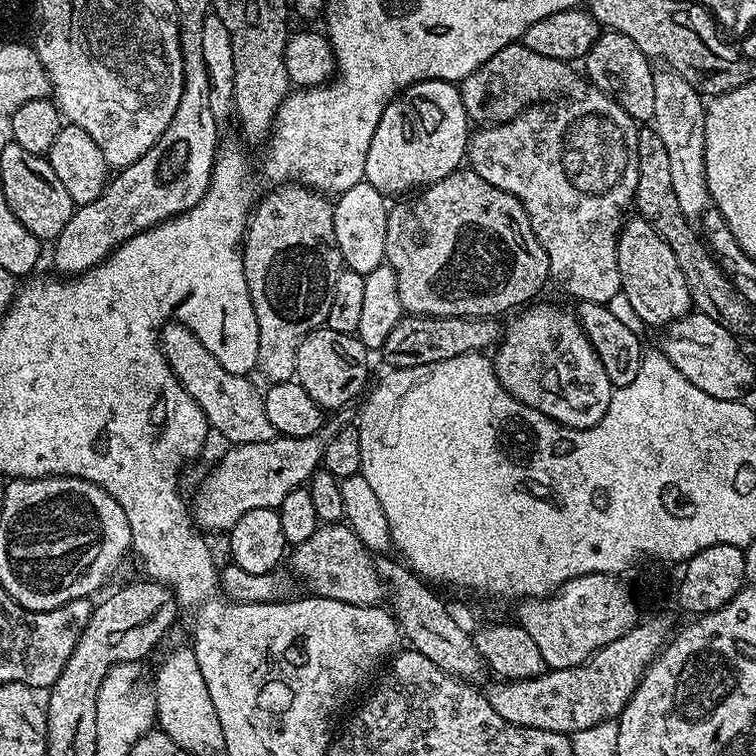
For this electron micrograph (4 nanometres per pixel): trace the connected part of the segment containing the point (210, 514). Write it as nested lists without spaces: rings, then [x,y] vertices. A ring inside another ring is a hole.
[[[278,434],[268,442],[231,445],[229,452],[209,474],[208,481],[201,486],[196,496],[196,505],[191,505],[190,515],[195,527],[205,533],[224,534],[236,525],[242,514],[250,510],[279,509],[282,498],[286,498],[290,490],[307,485],[323,465],[325,443],[325,437],[320,434],[306,438]]]

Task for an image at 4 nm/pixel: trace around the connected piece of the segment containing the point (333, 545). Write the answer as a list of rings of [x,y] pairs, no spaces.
[[[347,523],[321,524],[306,538],[306,542],[295,545],[290,552],[291,571],[301,581],[309,584],[317,596],[334,598],[338,602],[357,604],[358,606],[379,605],[386,596],[386,583],[379,576],[376,560],[368,547],[354,534]]]

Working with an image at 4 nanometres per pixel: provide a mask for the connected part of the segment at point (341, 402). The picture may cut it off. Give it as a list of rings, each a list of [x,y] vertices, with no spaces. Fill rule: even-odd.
[[[327,326],[316,328],[306,334],[306,338],[302,338],[302,346],[298,346],[294,379],[304,387],[306,394],[310,394],[310,398],[314,398],[314,402],[318,402],[320,408],[344,410],[351,400],[359,401],[369,387],[368,356],[370,350],[354,334],[342,334]]]

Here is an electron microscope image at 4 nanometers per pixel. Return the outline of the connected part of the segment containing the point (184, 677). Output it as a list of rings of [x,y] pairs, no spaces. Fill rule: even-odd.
[[[189,645],[170,651],[161,662],[153,686],[157,727],[193,755],[219,751],[224,745],[222,726],[206,687],[197,655]]]

